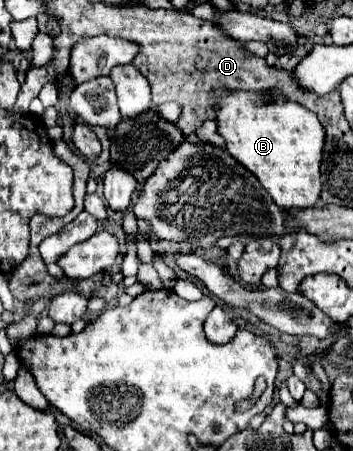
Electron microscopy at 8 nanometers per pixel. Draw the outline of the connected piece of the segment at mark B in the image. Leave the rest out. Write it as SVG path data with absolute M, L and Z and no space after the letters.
M232 91L220 99L216 125L218 133L226 139L228 153L256 175L280 209L298 211L318 203L322 187L320 165L326 137L324 127L312 111L282 97L272 99L270 103L264 91Z

